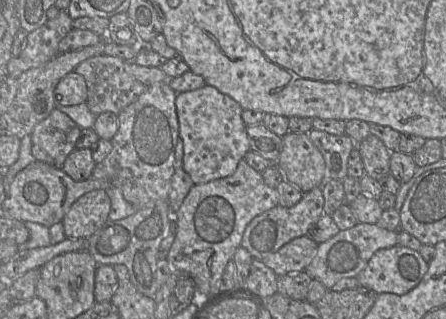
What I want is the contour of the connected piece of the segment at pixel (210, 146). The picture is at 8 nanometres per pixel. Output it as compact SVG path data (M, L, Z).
M206 84L196 90L177 93L175 106L179 137L183 140L184 147L182 169L190 176L194 185L232 175L240 160L250 150L240 104Z

